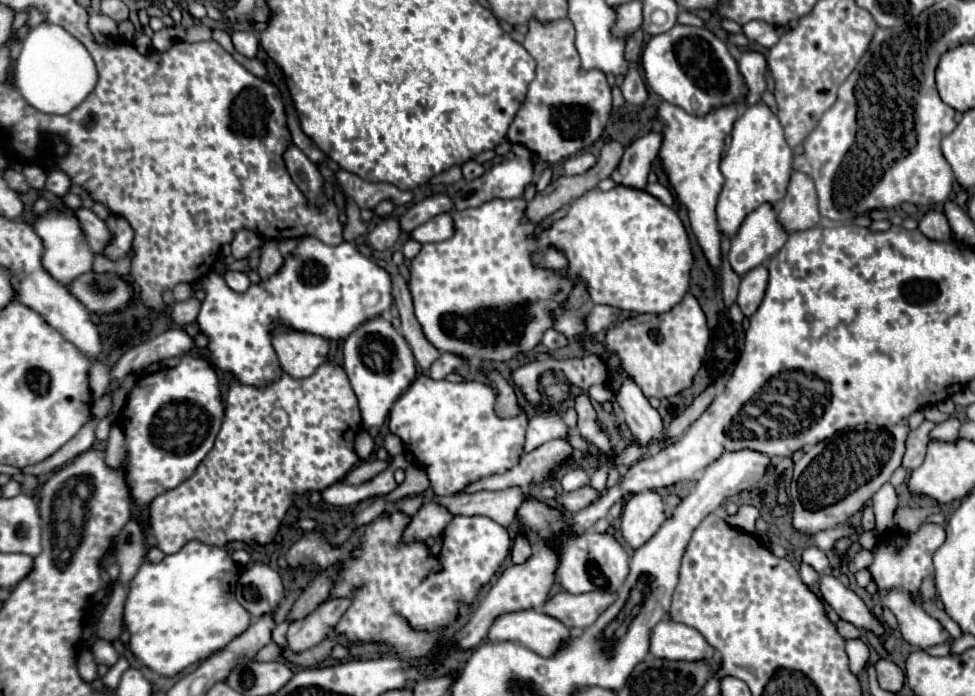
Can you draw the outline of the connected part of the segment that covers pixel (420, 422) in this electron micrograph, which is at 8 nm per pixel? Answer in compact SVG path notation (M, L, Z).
M421 375L393 403L389 429L403 441L415 463L423 467L435 495L463 493L471 483L501 475L519 463L529 419L523 409L515 417L501 419L495 413L497 395L493 385L481 381L429 381Z

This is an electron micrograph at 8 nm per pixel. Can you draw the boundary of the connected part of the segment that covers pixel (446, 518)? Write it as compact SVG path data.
M429 503L419 509L419 513L411 519L411 523L405 527L401 541L403 543L421 543L427 541L429 537L437 537L441 529L453 519L451 513L445 509Z

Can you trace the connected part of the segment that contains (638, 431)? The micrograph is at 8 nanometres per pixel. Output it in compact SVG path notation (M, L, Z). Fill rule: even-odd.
M621 373L621 377L623 377L623 387L615 397L623 407L625 425L633 431L637 441L643 447L647 447L651 441L659 441L661 449L673 445L675 439L667 437L663 419L657 413L657 409L649 405L649 401L643 397L641 389L637 389L637 385L631 381L629 375Z

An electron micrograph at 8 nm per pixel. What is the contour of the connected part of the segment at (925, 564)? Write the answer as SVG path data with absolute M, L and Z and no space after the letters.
M923 523L917 533L907 535L907 545L905 545L905 549L899 555L893 553L893 547L889 543L879 543L873 549L875 561L869 567L869 571L871 571L873 579L877 581L879 589L887 589L889 591L889 595L881 603L885 607L889 607L893 611L893 615L897 617L901 633L903 633L903 639L907 643L919 647L919 649L927 649L927 647L933 647L933 645L943 645L943 643L947 643L951 639L951 635L941 627L941 623L935 621L933 617L929 617L911 599L911 593L919 589L923 577L933 575L933 555L943 545L943 541L945 541L945 529L941 525L927 525L927 523Z

